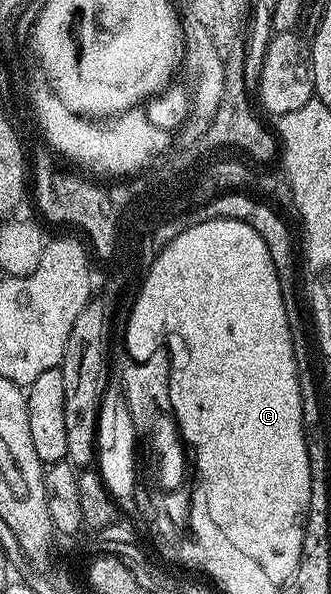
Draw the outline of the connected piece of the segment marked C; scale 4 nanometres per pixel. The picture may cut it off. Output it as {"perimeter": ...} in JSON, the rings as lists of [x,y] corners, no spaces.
{"perimeter":[[[218,218],[180,232],[180,236],[164,247],[152,264],[133,308],[135,315],[150,314],[148,324],[164,332],[166,350],[170,356],[169,409],[178,423],[183,443],[191,455],[194,453],[192,466],[202,466],[206,494],[210,494],[210,511],[214,513],[218,526],[230,534],[231,540],[238,542],[246,554],[254,554],[254,558],[266,566],[266,574],[270,574],[270,578],[286,578],[286,574],[294,570],[294,562],[298,562],[298,538],[302,538],[302,526],[306,525],[306,513],[310,511],[310,461],[306,451],[306,432],[302,429],[302,393],[298,383],[300,362],[294,356],[295,335],[290,334],[292,324],[286,315],[286,303],[282,299],[282,285],[272,264],[268,244],[264,244],[264,240],[260,240],[257,232],[246,222],[235,218]]]}

